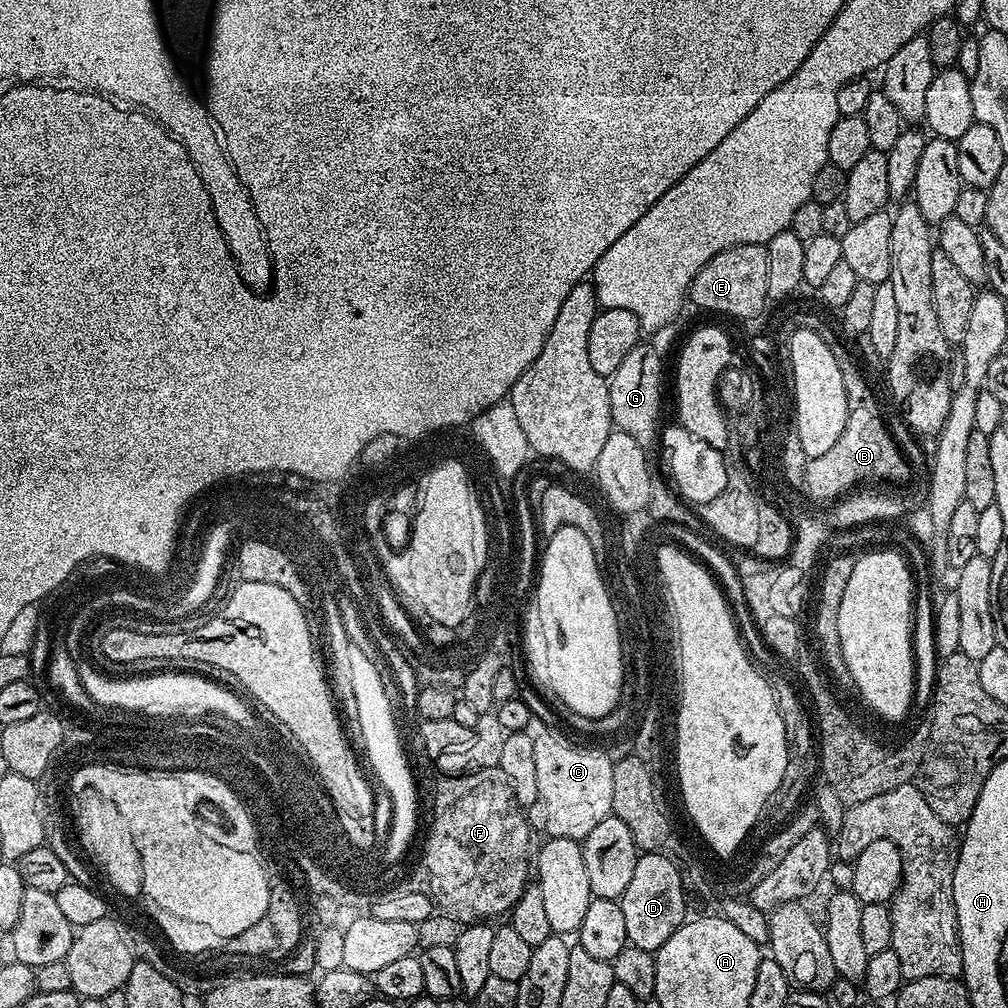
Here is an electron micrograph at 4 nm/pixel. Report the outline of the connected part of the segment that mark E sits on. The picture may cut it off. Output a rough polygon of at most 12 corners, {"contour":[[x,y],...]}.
{"contour":[[762,244],[722,250],[698,270],[691,303],[753,312],[770,265]]}

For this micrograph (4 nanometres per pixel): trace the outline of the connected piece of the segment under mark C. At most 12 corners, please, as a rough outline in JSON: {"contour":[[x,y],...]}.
{"contour":[[536,732],[551,838],[584,841],[612,815],[614,763],[571,735]]}

